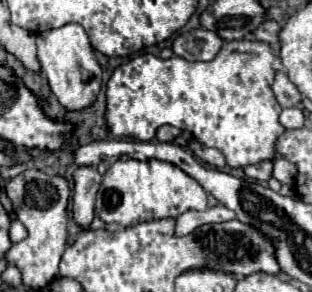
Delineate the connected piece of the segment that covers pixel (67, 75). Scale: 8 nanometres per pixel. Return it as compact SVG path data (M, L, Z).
M64 24L60 28L46 30L38 34L36 46L38 46L38 62L42 66L40 70L46 74L58 102L68 110L82 110L84 106L90 106L100 92L102 68L96 62L94 48L90 46L84 28L80 24Z

